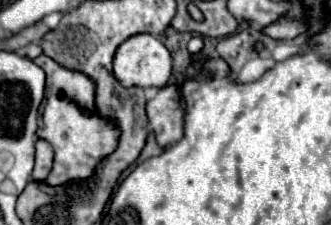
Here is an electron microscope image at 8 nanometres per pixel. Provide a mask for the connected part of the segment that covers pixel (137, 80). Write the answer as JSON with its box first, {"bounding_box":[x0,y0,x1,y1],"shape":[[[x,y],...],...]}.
{"bounding_box":[114,33,172,87],"shape":[[[150,33],[128,37],[114,55],[114,77],[124,87],[164,87],[172,73],[172,57]]]}

